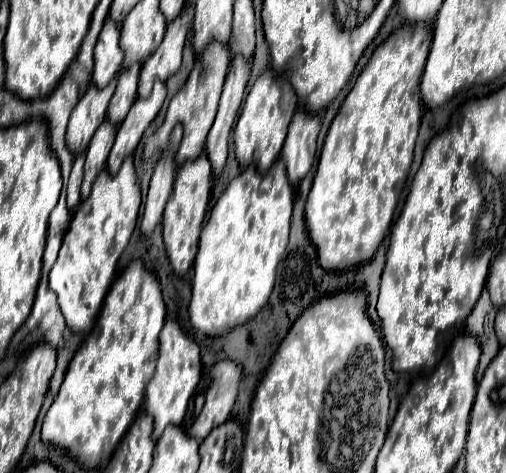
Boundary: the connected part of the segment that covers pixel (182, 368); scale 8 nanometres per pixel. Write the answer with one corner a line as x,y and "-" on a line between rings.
167,317
165,325
159,335
159,361
157,361
157,371
153,379
147,383
145,389
145,409
155,421
153,429
153,439
161,437
163,429
169,425
181,425
185,413
187,413
187,403
201,379
201,355
199,355
199,345
181,331
177,319

